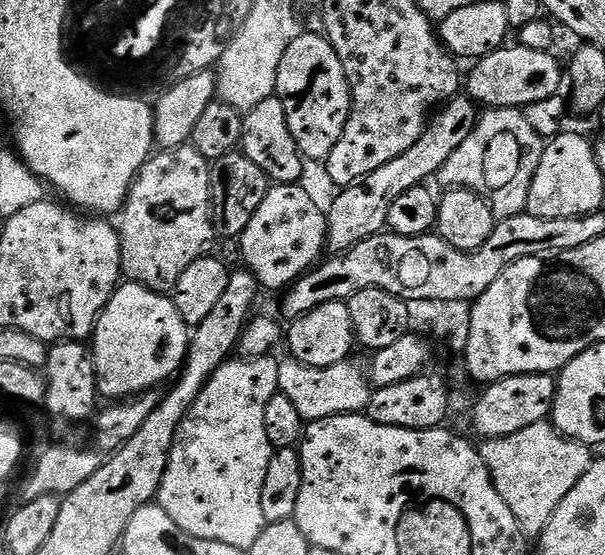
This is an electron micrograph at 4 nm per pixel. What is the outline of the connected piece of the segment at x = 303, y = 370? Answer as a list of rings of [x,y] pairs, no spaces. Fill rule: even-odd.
[[[291,358],[280,360],[278,366],[279,395],[290,398],[298,414],[306,422],[342,416],[345,414],[360,414],[365,411],[372,397],[374,388],[368,379],[367,371],[355,364],[355,359],[349,358],[334,366],[319,368],[306,366]]]

